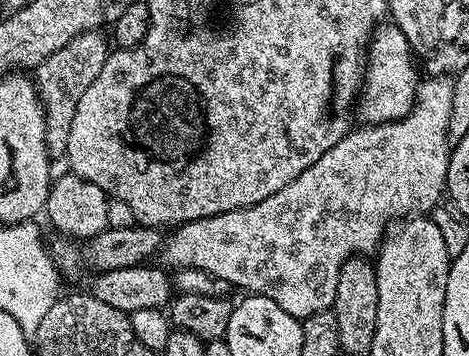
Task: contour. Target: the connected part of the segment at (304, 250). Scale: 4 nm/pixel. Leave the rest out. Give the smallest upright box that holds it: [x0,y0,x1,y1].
[160,78,453,320]

